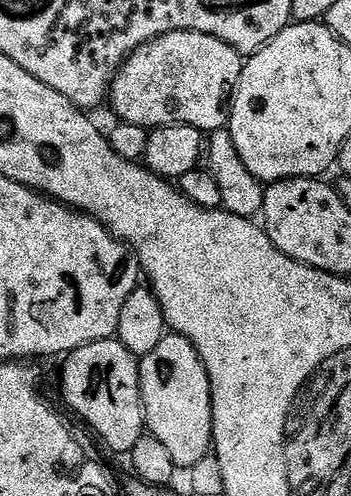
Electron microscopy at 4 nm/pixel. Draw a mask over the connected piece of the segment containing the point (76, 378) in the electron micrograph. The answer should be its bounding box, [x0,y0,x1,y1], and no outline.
[63,336,145,451]

